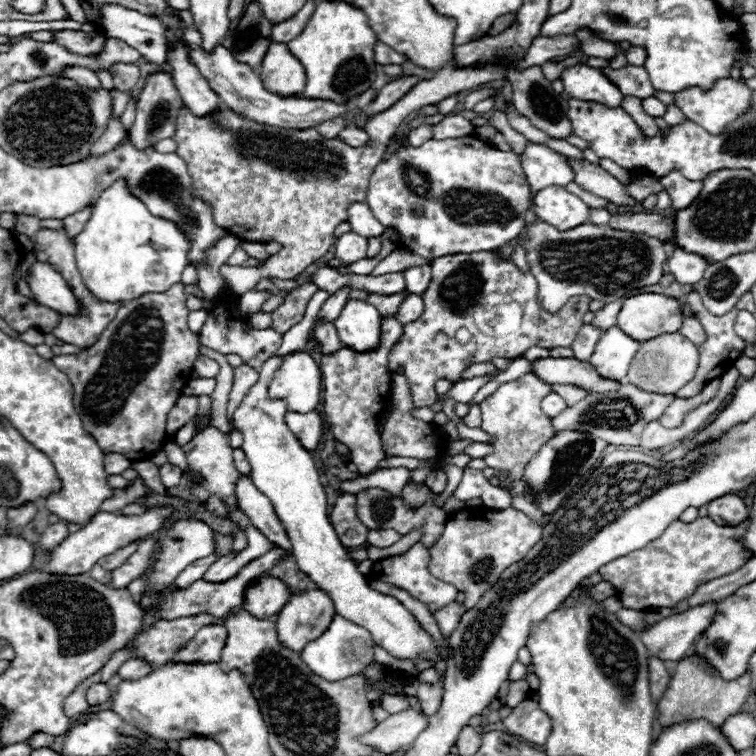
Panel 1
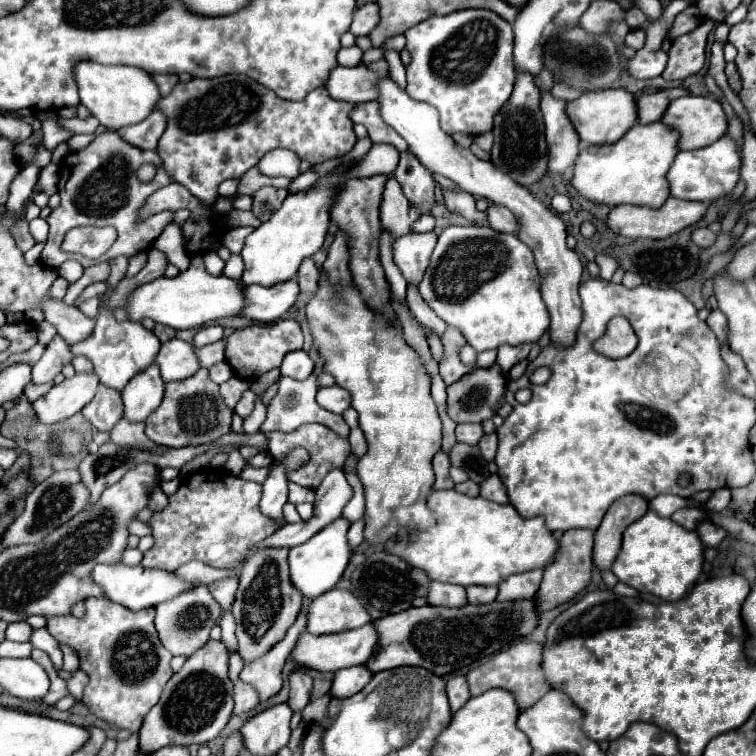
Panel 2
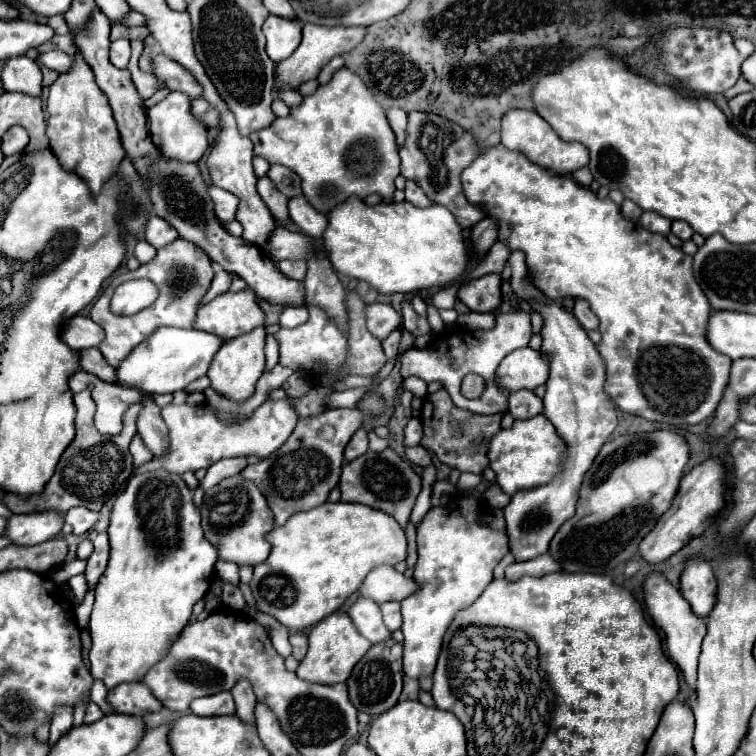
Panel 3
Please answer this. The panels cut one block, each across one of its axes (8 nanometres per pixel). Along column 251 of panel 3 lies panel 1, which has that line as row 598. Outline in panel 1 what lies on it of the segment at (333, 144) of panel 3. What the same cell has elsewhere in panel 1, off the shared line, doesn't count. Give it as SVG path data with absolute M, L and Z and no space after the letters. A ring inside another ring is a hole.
M178 520L172 524L172 528L168 528L160 540L160 548L158 548L158 554L156 554L156 562L152 566L152 578L150 580L134 580L132 584L128 584L128 590L130 594L136 598L136 602L140 600L142 592L148 588L148 586L156 586L156 588L164 588L164 586L170 586L178 574L192 562L196 562L198 558L204 558L204 556L210 556L214 552L214 532L208 524L200 522L200 520Z

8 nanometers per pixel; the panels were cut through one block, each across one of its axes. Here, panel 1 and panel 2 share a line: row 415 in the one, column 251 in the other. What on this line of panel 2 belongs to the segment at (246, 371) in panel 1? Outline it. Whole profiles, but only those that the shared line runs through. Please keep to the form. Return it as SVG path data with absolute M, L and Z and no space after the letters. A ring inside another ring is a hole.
M232 228L232 230L226 230L226 234L222 236L222 246L226 246L232 254L240 254L246 236L252 234L252 232L254 232L254 228Z

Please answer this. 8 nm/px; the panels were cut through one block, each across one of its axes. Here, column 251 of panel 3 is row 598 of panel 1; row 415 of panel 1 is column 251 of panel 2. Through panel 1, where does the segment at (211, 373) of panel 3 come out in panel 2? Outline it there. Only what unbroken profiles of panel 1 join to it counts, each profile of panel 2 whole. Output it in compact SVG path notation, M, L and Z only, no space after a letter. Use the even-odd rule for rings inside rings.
M356 160L342 162L330 174L320 178L314 186L296 194L288 194L282 208L274 212L268 222L264 222L246 238L246 244L242 250L242 258L244 258L242 282L246 286L252 286L252 284L274 286L296 276L302 260L312 256L322 246L326 230L330 226L330 208L336 202L340 184L348 180L348 172L354 166L356 166Z

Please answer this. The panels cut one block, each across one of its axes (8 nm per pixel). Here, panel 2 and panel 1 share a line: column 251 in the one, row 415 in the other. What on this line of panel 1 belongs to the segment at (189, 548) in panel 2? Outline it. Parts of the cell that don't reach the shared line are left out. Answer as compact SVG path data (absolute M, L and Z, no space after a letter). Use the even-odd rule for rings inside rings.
M526 374L518 380L502 384L492 396L488 396L480 404L482 412L482 430L488 432L494 440L490 442L492 452L484 458L484 462L492 468L504 468L512 478L522 478L526 464L540 452L540 448L554 438L552 418L546 416L540 408L540 402L552 392L552 386L536 378L534 374Z

